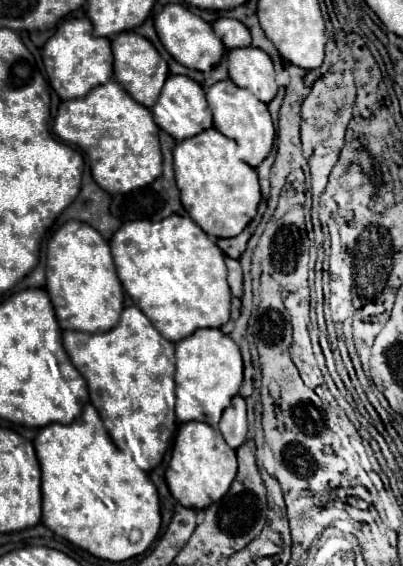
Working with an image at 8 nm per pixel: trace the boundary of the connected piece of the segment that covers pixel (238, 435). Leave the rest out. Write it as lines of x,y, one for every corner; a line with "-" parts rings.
236,395
232,399
232,405
228,409
224,409
218,427
220,427
220,433
224,435
226,443
232,449
238,449
244,443
246,431
248,431
248,421
246,421
246,401
240,395

